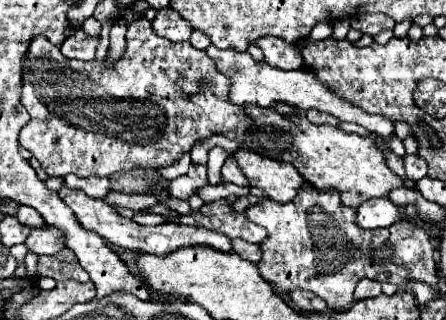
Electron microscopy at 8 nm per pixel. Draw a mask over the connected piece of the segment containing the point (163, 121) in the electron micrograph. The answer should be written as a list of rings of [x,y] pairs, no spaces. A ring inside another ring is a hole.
[[[146,18],[128,26],[126,52],[112,68],[106,68],[96,60],[70,60],[62,56],[60,48],[48,42],[48,38],[38,36],[30,40],[26,60],[22,64],[22,76],[24,86],[20,102],[32,120],[22,128],[20,144],[32,152],[48,176],[64,178],[72,172],[80,178],[88,178],[112,176],[132,168],[156,170],[176,162],[182,154],[190,152],[196,140],[208,138],[212,134],[222,134],[242,144],[244,134],[252,122],[246,116],[244,106],[234,106],[228,102],[228,78],[214,68],[204,50],[196,50],[190,42],[170,42],[156,36]],[[180,78],[192,78],[204,86],[192,98],[184,98],[184,94],[176,90],[176,82]]]

